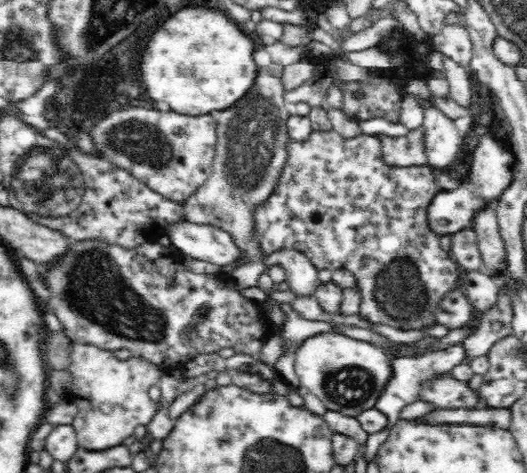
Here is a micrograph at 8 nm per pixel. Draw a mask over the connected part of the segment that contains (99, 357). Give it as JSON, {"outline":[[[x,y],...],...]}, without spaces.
{"outline":[[[74,339],[70,341],[73,364],[69,372],[75,378],[75,387],[66,400],[80,407],[73,424],[79,447],[88,451],[104,451],[122,445],[138,427],[148,428],[161,408],[149,395],[149,390],[159,385],[162,377],[156,364],[144,361],[140,356],[118,361],[106,348],[76,343]]]}

